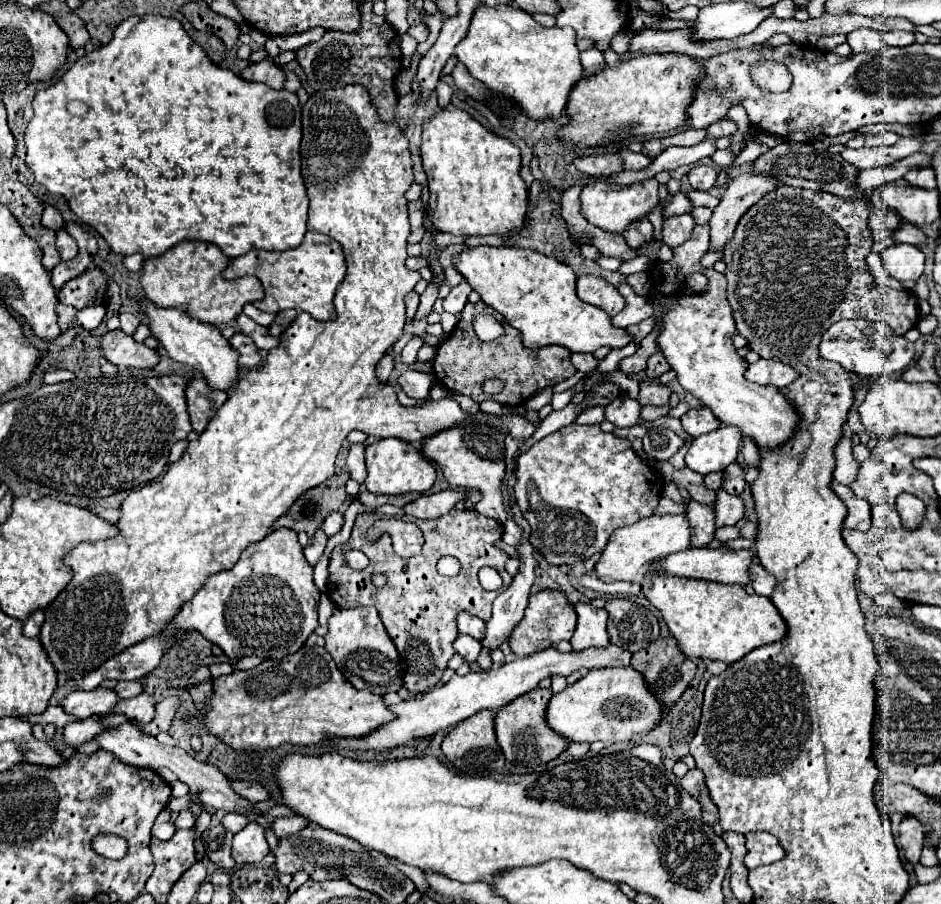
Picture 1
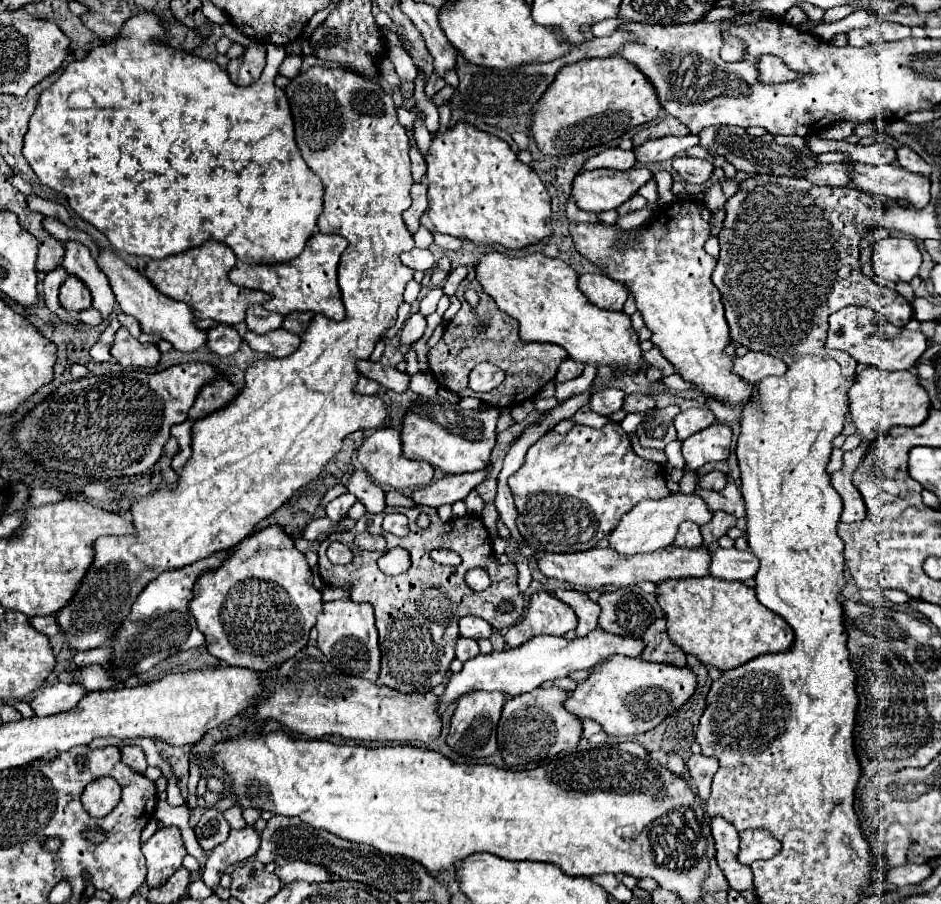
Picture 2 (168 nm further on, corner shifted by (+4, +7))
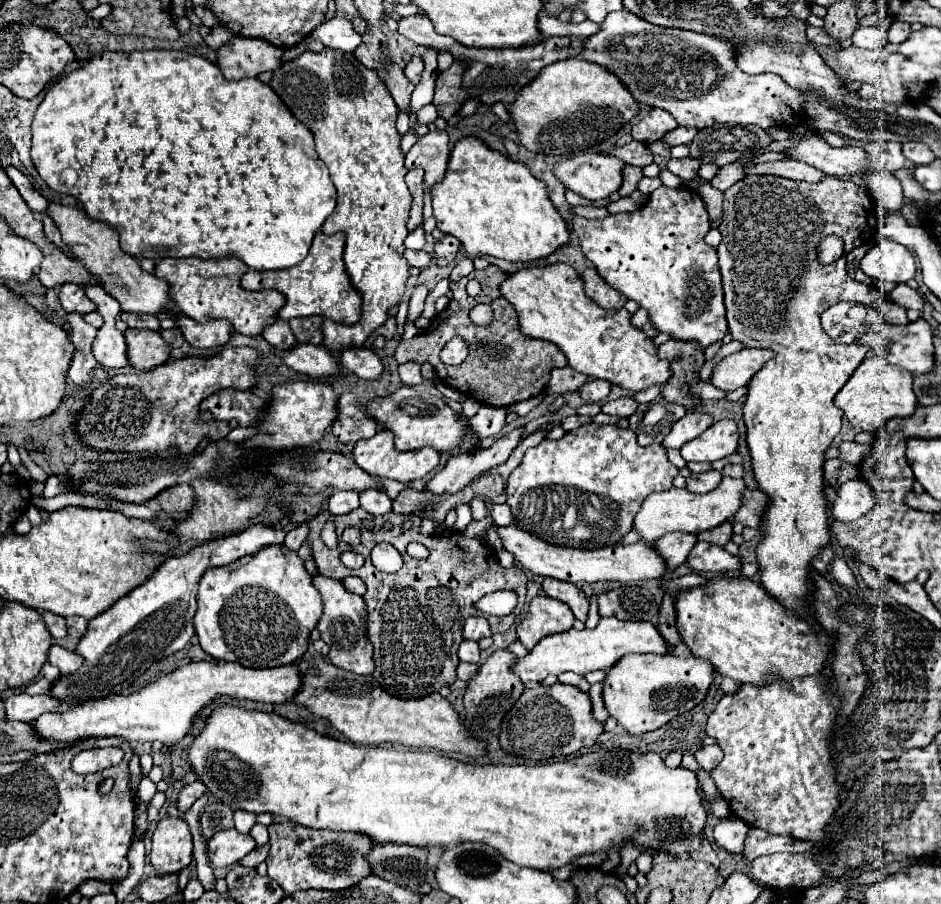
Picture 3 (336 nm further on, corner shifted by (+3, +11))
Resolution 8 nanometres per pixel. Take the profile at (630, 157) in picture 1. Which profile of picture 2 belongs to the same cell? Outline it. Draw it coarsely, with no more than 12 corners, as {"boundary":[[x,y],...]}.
{"boundary":[[698,135],[664,137],[634,147],[636,161],[666,161],[698,145]]}

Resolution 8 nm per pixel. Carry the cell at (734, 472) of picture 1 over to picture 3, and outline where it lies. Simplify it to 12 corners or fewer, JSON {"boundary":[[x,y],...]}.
{"boundary":[[719,471],[689,475],[685,489],[709,493],[721,481]]}

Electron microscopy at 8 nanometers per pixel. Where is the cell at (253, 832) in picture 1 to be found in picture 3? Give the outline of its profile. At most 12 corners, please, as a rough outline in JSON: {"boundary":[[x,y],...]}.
{"boundary":[[219,831],[207,841],[213,867],[239,863],[257,845],[251,835]]}

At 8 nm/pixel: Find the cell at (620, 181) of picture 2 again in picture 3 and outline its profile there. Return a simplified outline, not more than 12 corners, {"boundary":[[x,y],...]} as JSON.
{"boundary":[[585,153],[553,167],[571,191],[597,201],[621,187],[623,161]]}

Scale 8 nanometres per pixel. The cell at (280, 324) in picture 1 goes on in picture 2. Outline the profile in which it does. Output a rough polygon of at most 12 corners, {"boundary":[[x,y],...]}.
{"boundary":[[311,311],[284,315],[282,329],[300,335],[308,321]]}

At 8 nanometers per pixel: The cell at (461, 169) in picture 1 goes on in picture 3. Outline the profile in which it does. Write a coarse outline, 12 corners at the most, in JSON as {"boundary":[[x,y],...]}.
{"boundary":[[475,137],[431,191],[471,255],[535,261],[569,243],[547,185]]}

